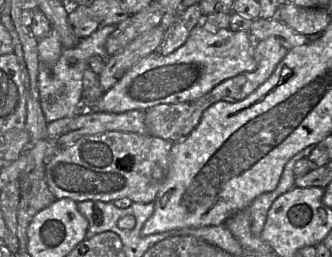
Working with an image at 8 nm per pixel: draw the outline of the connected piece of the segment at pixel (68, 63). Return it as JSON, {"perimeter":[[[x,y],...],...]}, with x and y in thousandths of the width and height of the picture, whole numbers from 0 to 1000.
{"perimeter":[[[346,93],[301,101],[265,144],[238,156],[217,187],[190,187],[178,233],[160,257],[142,257],[117,233],[114,346],[120,405],[142,479],[223,455],[265,428],[250,389],[250,288],[268,261],[268,230],[295,218],[313,237],[328,222],[316,187],[328,136],[349,113]]]}

